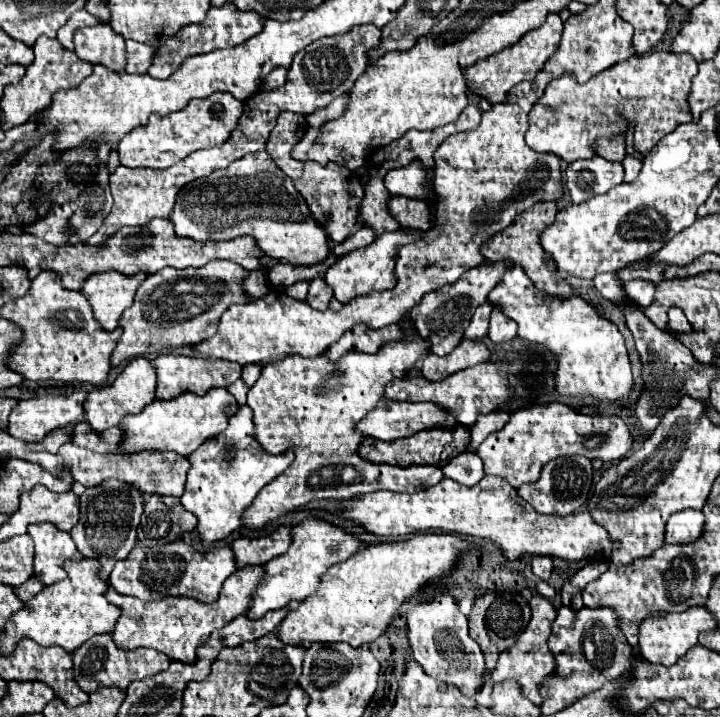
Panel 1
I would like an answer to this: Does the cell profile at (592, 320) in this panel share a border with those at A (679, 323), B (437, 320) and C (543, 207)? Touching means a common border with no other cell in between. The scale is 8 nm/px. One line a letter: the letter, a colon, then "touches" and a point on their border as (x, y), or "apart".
A: apart
B: touches (497, 281)
C: touches (536, 286)

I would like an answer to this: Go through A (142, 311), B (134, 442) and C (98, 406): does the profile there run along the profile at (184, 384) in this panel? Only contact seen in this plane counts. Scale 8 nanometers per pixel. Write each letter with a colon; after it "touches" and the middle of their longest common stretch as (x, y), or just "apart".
A: touches (156, 354)
B: touches (191, 392)
C: touches (156, 376)

